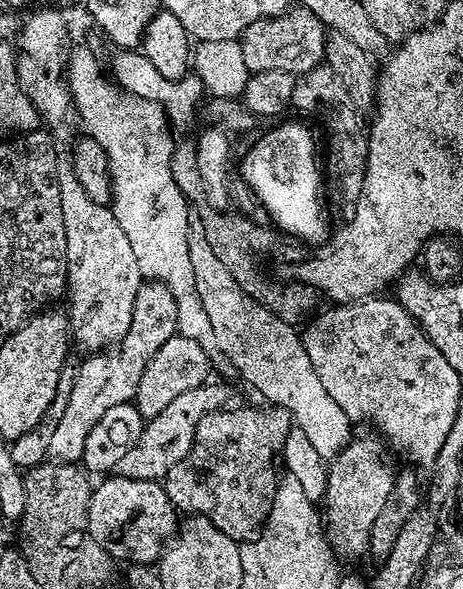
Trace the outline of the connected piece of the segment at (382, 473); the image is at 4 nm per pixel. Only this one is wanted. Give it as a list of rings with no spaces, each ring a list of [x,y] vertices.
[[[370,434],[363,438],[351,437],[343,450],[329,463],[326,471],[324,536],[334,557],[342,564],[367,557],[372,524],[375,523],[376,516],[379,515],[380,508],[383,508],[394,484],[395,467],[392,468],[385,462],[387,447],[381,437]]]

